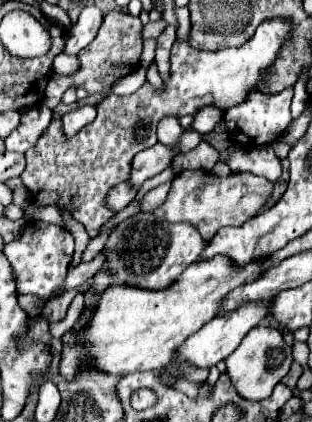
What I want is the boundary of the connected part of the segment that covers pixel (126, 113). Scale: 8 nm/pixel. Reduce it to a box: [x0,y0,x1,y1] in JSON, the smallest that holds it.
[20,21,292,239]

